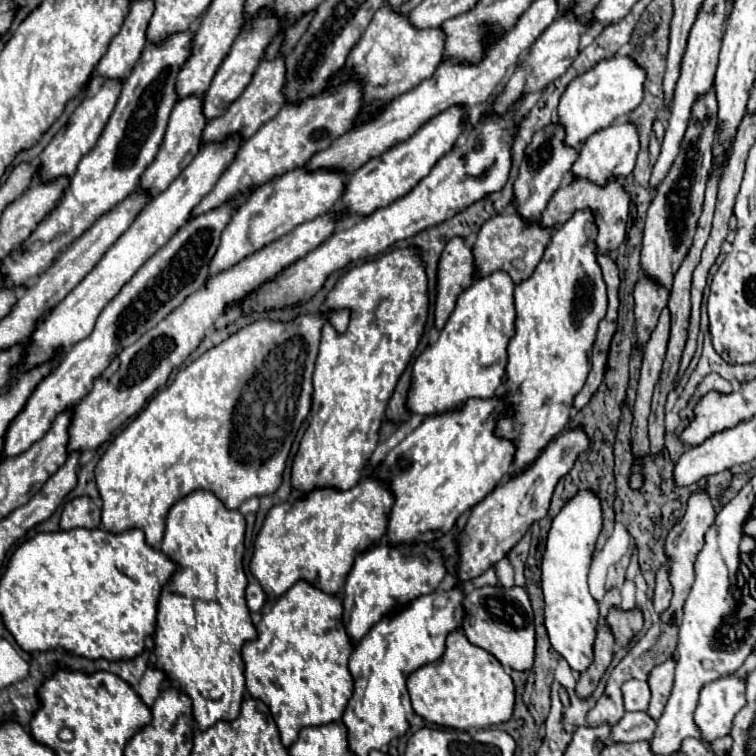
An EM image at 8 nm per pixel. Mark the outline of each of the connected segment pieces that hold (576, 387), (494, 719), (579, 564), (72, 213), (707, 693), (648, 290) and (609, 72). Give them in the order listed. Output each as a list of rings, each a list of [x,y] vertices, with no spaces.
[[[590,209],[576,211],[566,223],[562,223],[546,245],[546,251],[534,269],[534,273],[520,281],[514,287],[514,307],[516,307],[516,333],[508,345],[508,365],[506,365],[506,399],[514,409],[512,421],[504,421],[500,425],[500,433],[504,437],[512,437],[516,433],[516,461],[514,471],[526,469],[544,449],[552,437],[564,431],[570,419],[570,409],[576,393],[582,389],[586,375],[590,371],[590,355],[596,341],[598,323],[606,317],[608,297],[606,283],[602,279],[602,269],[596,261],[596,235],[598,225]]]
[[[452,631],[446,639],[444,655],[438,661],[416,669],[406,685],[416,715],[436,725],[468,731],[486,729],[512,717],[514,683],[510,675],[494,655],[472,645],[462,631]]]
[[[578,491],[560,513],[554,517],[546,539],[546,551],[542,557],[542,591],[544,591],[544,617],[552,647],[568,661],[576,671],[584,671],[592,663],[592,645],[598,625],[598,603],[588,591],[588,569],[596,539],[602,531],[602,505],[594,491]]]
[[[182,31],[164,37],[160,43],[146,43],[138,63],[122,85],[118,99],[120,105],[116,103],[114,113],[96,147],[86,157],[82,157],[78,171],[72,177],[72,185],[68,185],[68,193],[64,193],[60,205],[56,205],[56,213],[52,213],[44,225],[38,225],[36,233],[32,233],[32,237],[28,237],[2,261],[2,273],[10,277],[6,285],[26,285],[28,279],[42,275],[52,259],[76,237],[80,237],[80,233],[84,233],[84,229],[88,229],[96,217],[108,213],[116,201],[128,197],[132,189],[138,189],[142,173],[154,161],[164,141],[168,119],[178,99],[176,79],[192,55],[192,41],[194,33]]]
[[[738,675],[720,677],[700,689],[694,721],[708,743],[730,733],[734,715],[746,705],[744,693],[746,679]]]
[[[642,277],[634,289],[634,317],[636,317],[636,347],[644,347],[656,329],[658,317],[666,307],[668,293],[654,281]]]
[[[612,55],[602,59],[590,71],[570,81],[558,105],[558,119],[566,127],[566,145],[578,147],[592,133],[596,133],[596,129],[604,129],[632,113],[644,99],[644,81],[646,71],[628,55]]]

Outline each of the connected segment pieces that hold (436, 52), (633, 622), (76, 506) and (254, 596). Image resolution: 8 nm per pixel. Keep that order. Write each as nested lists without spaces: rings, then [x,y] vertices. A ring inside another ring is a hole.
[[[382,5],[348,55],[346,65],[356,65],[360,77],[364,77],[364,105],[368,105],[368,101],[392,101],[432,75],[432,69],[442,61],[444,45],[446,33],[440,27],[418,29],[406,15]]]
[[[612,609],[606,619],[616,645],[620,649],[626,649],[632,641],[632,637],[642,629],[642,613],[638,609],[632,611],[622,611],[622,609]]]
[[[76,497],[64,505],[60,517],[60,529],[68,531],[74,527],[96,529],[100,525],[100,507],[90,497]]]
[[[250,581],[250,585],[246,587],[246,601],[248,601],[248,609],[250,609],[252,613],[262,611],[262,607],[264,607],[266,599],[268,599],[268,597],[266,597],[264,589],[260,587],[260,583],[258,583],[258,581]]]

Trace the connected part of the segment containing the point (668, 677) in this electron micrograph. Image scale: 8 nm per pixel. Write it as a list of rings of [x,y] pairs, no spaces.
[[[666,661],[666,663],[656,665],[656,669],[652,669],[652,673],[648,677],[648,685],[652,691],[648,715],[654,721],[658,721],[664,711],[664,705],[668,701],[668,693],[672,689],[672,677],[674,677],[674,661]]]

